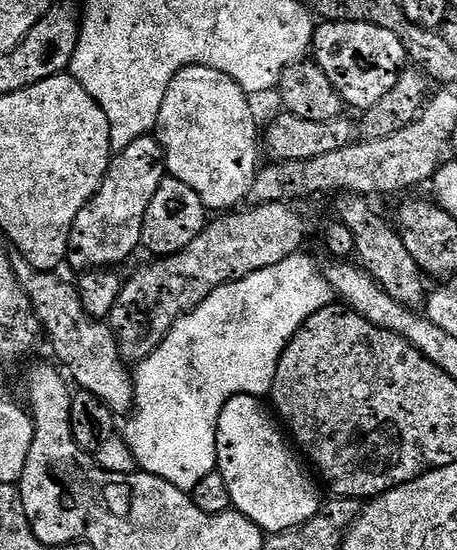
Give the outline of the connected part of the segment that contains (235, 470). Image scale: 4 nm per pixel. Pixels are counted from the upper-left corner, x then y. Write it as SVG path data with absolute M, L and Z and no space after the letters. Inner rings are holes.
M240 395L232 397L222 408L218 416L217 471L222 472L226 492L230 495L231 502L234 503L231 505L237 511L244 513L250 520L260 525L265 533L289 532L292 528L307 524L318 513L320 507L318 488L314 485L313 478L306 473L307 465L303 457L292 447L291 441L284 435L283 429L276 423L275 417L271 415L268 408L268 413L266 413L266 408L262 403L259 397Z

